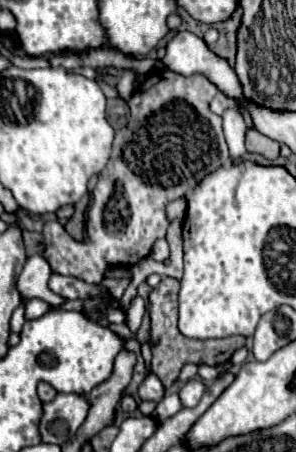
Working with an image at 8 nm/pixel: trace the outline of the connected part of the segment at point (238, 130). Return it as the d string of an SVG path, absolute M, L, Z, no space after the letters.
M227 109L223 113L223 131L225 131L225 139L229 145L229 155L231 155L231 163L237 163L243 159L245 155L245 131L247 125L241 117L241 113L237 109Z

